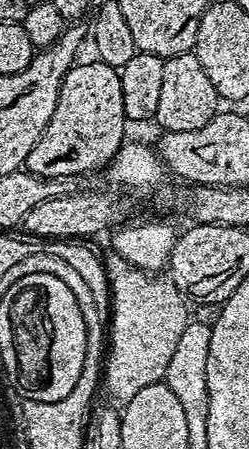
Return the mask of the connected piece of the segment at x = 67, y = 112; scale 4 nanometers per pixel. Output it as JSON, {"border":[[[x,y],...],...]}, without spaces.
{"border":[[[97,58],[91,60],[89,64],[73,64],[66,78],[62,78],[58,106],[54,106],[54,115],[42,138],[34,142],[34,150],[30,150],[26,161],[27,171],[35,176],[60,182],[63,176],[80,176],[95,168],[103,169],[126,143],[120,73]]]}

